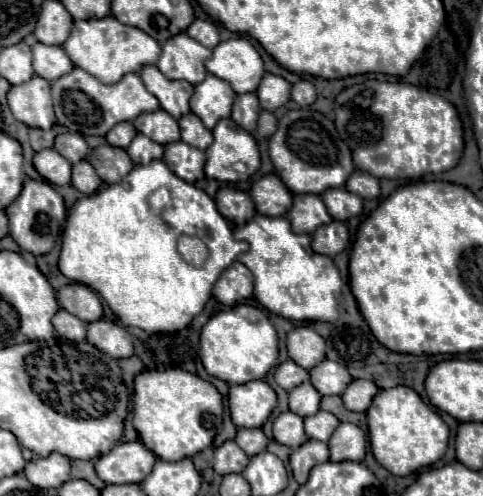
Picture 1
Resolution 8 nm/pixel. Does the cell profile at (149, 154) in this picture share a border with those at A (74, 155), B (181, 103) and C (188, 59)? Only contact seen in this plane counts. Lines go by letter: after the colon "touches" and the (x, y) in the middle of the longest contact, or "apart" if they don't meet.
A: apart
B: apart
C: apart

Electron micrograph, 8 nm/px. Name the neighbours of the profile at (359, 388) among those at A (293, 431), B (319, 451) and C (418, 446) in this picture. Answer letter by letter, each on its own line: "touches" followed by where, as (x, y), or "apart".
A: apart
B: apart
C: touches (372, 400)

